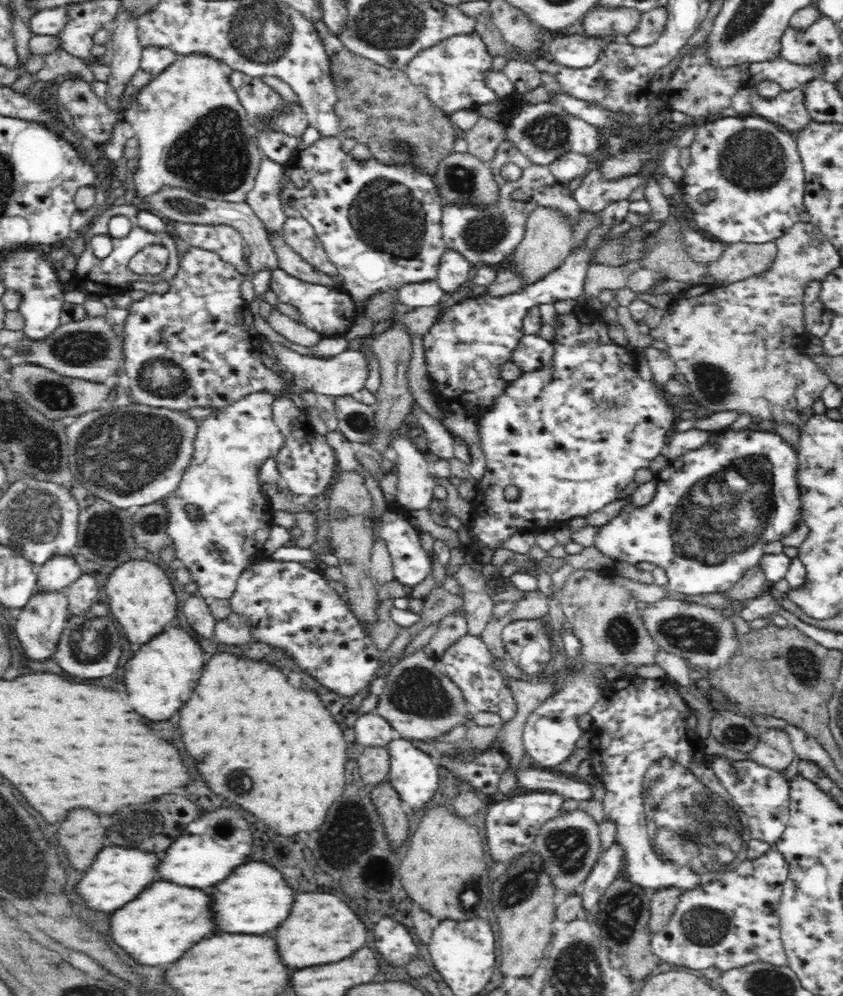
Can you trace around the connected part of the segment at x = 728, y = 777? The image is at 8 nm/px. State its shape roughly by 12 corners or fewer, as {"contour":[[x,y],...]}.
{"contour":[[713,756],[751,838],[771,846],[789,822],[782,771]]}

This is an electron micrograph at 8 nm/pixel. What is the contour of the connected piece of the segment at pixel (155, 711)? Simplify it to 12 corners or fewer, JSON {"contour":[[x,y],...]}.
{"contour":[[167,626],[126,668],[134,710],[170,718],[204,668],[200,642]]}

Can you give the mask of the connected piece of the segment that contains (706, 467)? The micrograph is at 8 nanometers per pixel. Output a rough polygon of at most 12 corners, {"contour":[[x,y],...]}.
{"contour":[[714,431],[595,547],[726,592],[802,520],[798,453]]}

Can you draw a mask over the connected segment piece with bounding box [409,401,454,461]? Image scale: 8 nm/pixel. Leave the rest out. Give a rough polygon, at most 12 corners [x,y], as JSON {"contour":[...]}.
{"contour":[[414,401],[409,413],[426,433],[430,450],[453,458],[454,441],[434,416]]}

